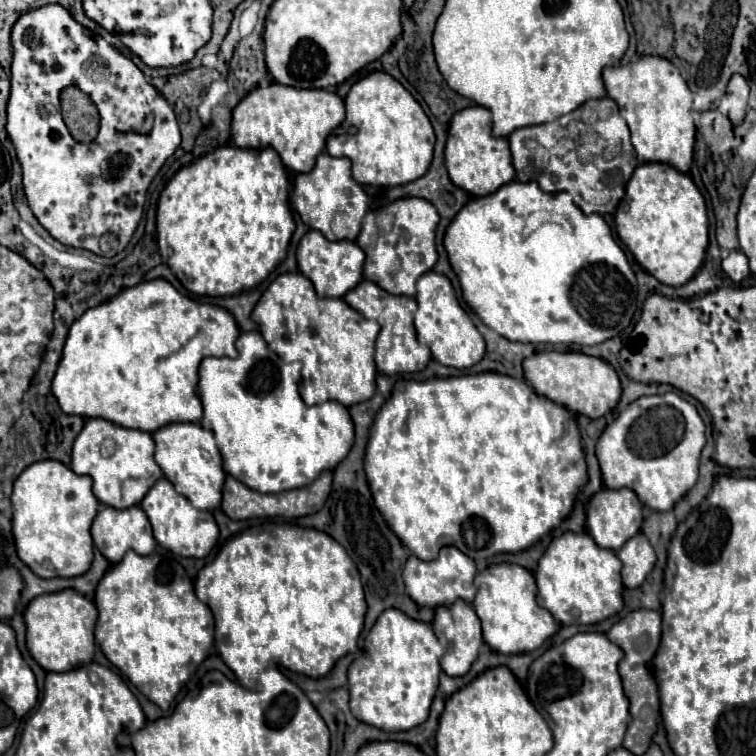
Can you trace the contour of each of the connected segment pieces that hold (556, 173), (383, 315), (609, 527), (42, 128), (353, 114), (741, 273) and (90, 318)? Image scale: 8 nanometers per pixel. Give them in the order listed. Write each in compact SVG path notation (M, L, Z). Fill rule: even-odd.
M611 98L589 100L575 112L565 114L555 122L519 128L509 136L509 144L519 182L537 182L545 192L569 192L585 214L613 214L619 200L625 196L625 186L633 170L639 164L629 140L629 128L625 126L625 120L621 118L617 104Z
M363 280L357 288L345 294L343 298L353 310L361 312L365 318L375 320L381 326L379 338L377 338L377 350L375 350L375 364L381 374L395 376L395 374L405 374L405 372L419 372L425 370L431 354L427 346L421 346L417 342L415 326L413 326L413 314L417 310L415 298L409 296L393 296L385 290L381 290L375 282Z
M603 488L597 492L587 506L587 534L597 542L597 546L607 550L619 550L629 538L633 538L643 522L643 506L637 498L637 494L629 488L621 490L609 490Z
M47 4L43 8L23 14L13 28L13 64L11 64L11 98L7 104L7 134L17 150L17 158L23 170L23 190L31 212L39 224L63 246L89 250L99 256L115 256L125 250L133 232L137 230L145 196L151 180L161 170L165 160L181 144L181 134L173 108L153 90L145 80L143 72L121 52L117 52L109 42L95 36L81 24L73 20L69 10L57 4ZM67 86L77 86L85 90L101 114L101 134L99 144L79 144L69 134L63 116L59 92ZM153 114L153 128L149 134L137 134L135 130L143 126L147 116ZM103 234L115 234L119 246L111 250L101 250Z
M373 72L361 78L345 98L347 134L333 136L327 152L335 158L351 160L351 176L369 186L401 186L421 178L433 160L435 134L419 102L389 74Z
M733 250L729 252L729 256L723 260L723 272L733 280L733 282L741 282L743 278L749 276L749 260L745 258L743 252Z
M163 278L141 282L125 288L111 300L85 310L83 316L71 324L51 392L65 414L103 418L117 426L135 428L149 434L173 422L199 422L203 416L203 406L195 392L199 380L197 368L207 356L235 358L237 336L237 322L225 308L195 302L179 294Z

